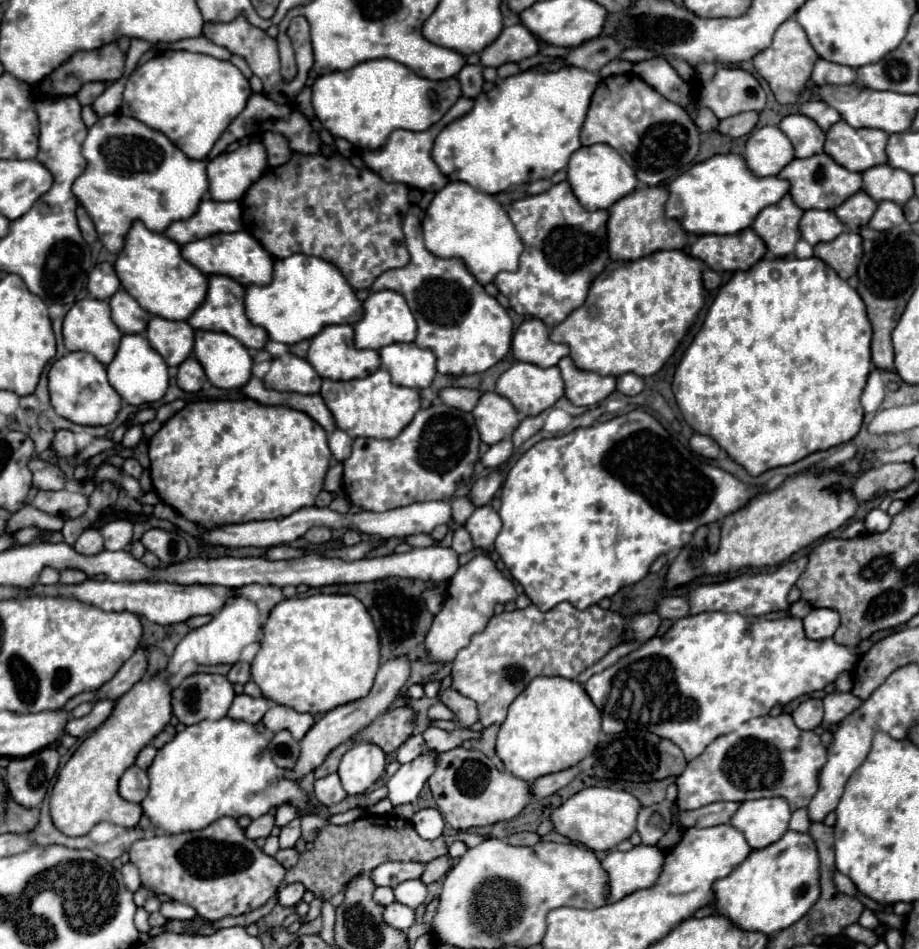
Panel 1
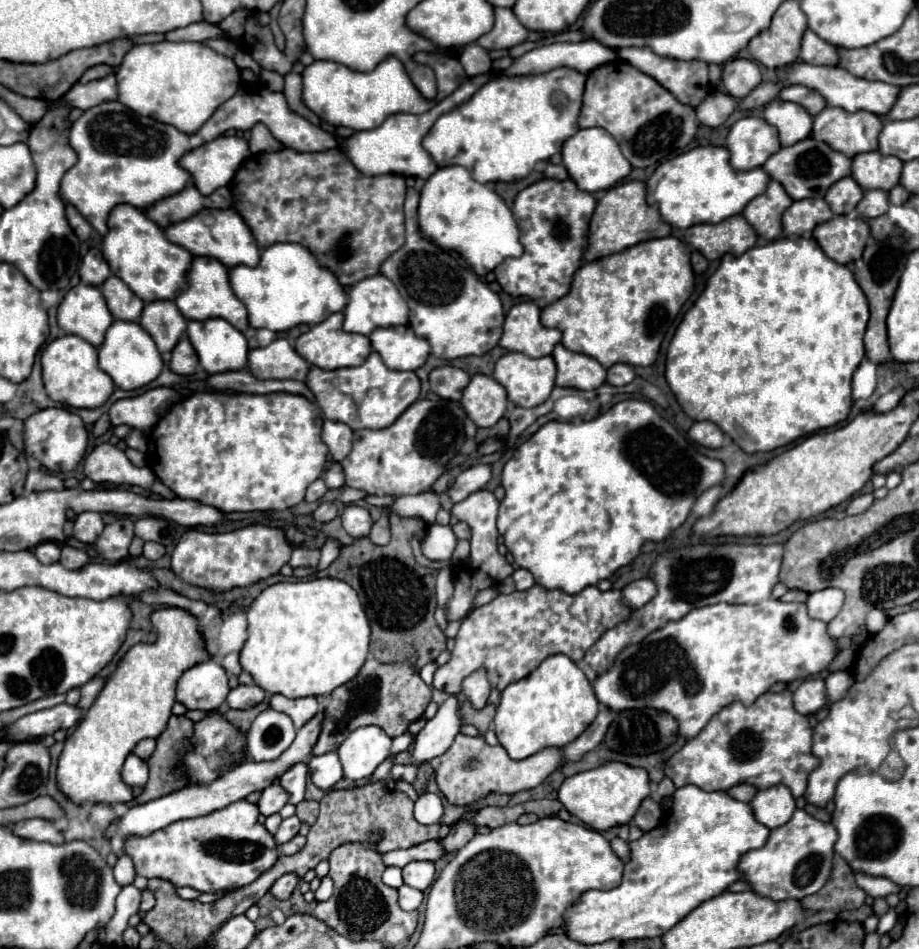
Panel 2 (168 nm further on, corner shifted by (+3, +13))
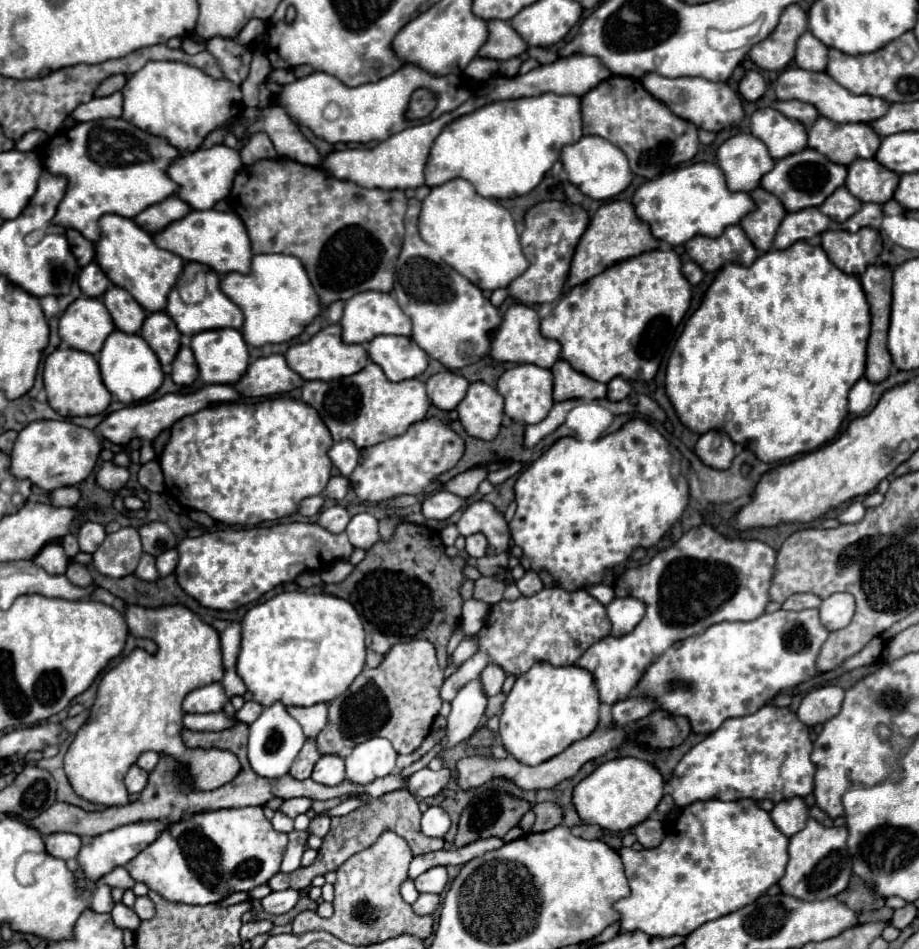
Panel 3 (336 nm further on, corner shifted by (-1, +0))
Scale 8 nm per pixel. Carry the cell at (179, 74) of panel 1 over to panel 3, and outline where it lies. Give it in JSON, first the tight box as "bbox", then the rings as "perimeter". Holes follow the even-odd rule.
{"bbox":[123,61,241,153],"perimeter":[[[149,61],[123,87],[123,119],[165,137],[181,153],[197,151],[203,139],[233,115],[241,115],[241,87],[229,79],[213,79],[205,71],[179,61]]]}

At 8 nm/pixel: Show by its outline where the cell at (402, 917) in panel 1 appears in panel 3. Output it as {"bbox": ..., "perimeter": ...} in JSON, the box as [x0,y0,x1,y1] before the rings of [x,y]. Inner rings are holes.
{"bbox":[411,893,439,915],"perimeter":[[[423,893],[411,907],[413,907],[413,911],[417,911],[417,915],[431,915],[439,907],[439,895]]]}

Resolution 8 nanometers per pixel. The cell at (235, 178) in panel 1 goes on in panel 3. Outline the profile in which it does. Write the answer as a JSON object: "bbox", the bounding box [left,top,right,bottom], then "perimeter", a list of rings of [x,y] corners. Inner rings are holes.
{"bbox":[169,145,243,209],"perimeter":[[[215,145],[211,149],[197,149],[193,153],[179,155],[169,165],[169,177],[179,185],[177,197],[189,203],[193,209],[213,209],[213,205],[221,199],[225,199],[233,187],[233,179],[237,171],[241,171],[243,163],[235,149],[229,149],[225,145]]]}

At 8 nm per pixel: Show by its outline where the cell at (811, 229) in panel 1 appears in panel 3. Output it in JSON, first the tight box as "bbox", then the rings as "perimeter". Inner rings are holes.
{"bbox":[773,207,831,249],"perimeter":[[[817,207],[787,213],[787,217],[783,219],[777,231],[773,247],[785,249],[785,247],[791,247],[795,241],[809,241],[811,237],[821,235],[829,227],[831,227],[831,219],[823,215]]]}

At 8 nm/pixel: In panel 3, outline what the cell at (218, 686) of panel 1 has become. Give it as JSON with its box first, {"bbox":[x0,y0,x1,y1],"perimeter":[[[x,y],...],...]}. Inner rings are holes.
{"bbox":[183,681,229,713],"perimeter":[[[217,681],[217,683],[209,683],[209,685],[193,689],[183,701],[183,711],[185,713],[217,713],[223,709],[227,701],[229,697],[225,695],[225,689]]]}

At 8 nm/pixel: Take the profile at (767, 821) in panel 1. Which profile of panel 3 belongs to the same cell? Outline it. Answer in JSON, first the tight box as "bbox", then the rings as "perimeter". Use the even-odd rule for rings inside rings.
{"bbox":[769,797,809,837],"perimeter":[[[793,797],[793,799],[785,799],[785,801],[775,803],[775,807],[771,809],[769,815],[771,815],[775,827],[783,835],[791,837],[805,827],[809,811],[807,811],[805,801],[801,797]]]}

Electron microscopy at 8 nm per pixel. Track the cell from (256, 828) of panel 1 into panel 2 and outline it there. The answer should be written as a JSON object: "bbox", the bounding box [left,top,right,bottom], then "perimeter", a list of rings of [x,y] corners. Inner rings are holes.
{"bbox":[257,782,289,816],"perimeter":[[[275,782],[275,784],[271,784],[269,788],[263,790],[263,796],[261,796],[257,806],[259,806],[261,814],[269,816],[269,814],[279,812],[287,802],[289,802],[289,792],[281,784]]]}

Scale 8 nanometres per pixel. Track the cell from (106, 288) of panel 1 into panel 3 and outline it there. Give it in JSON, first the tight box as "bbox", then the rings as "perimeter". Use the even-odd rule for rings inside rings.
{"bbox":[79,261,111,297],"perimeter":[[[91,261],[87,267],[83,267],[79,275],[79,287],[87,297],[101,297],[109,289],[111,281],[107,275],[97,267],[95,261]]]}

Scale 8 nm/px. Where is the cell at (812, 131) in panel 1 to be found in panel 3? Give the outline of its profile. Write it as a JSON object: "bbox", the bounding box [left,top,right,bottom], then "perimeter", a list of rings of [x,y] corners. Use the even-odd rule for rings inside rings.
{"bbox":[751,107,807,159],"perimeter":[[[767,107],[767,109],[757,109],[751,117],[751,133],[759,137],[767,147],[773,159],[783,159],[785,155],[793,155],[793,151],[803,151],[807,147],[807,131],[803,123],[797,123],[795,119],[789,119],[781,115],[777,109]]]}

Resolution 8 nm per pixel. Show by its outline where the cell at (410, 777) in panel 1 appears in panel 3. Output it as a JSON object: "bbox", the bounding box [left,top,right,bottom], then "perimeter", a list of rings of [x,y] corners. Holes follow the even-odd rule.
{"bbox":[441,679,487,751],"perimeter":[[[475,679],[467,683],[459,695],[451,703],[451,713],[447,717],[447,727],[441,737],[443,751],[453,749],[455,745],[463,743],[477,731],[477,727],[483,721],[487,697],[481,689],[481,681]]]}

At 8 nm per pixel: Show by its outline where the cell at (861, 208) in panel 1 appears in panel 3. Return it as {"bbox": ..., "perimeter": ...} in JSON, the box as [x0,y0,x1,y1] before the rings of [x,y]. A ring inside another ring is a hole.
{"bbox":[819,187,861,225],"perimeter":[[[839,187],[819,209],[829,215],[835,225],[841,225],[861,209],[861,201],[855,195],[849,195],[847,187]]]}

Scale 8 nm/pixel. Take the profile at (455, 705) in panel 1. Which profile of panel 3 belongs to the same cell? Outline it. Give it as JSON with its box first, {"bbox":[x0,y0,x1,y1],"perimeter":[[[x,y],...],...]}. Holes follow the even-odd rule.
{"bbox":[481,665,505,697],"perimeter":[[[489,665],[485,667],[485,671],[481,673],[481,683],[483,683],[483,691],[487,697],[493,697],[501,691],[501,685],[505,681],[505,673],[501,667],[497,665]]]}

